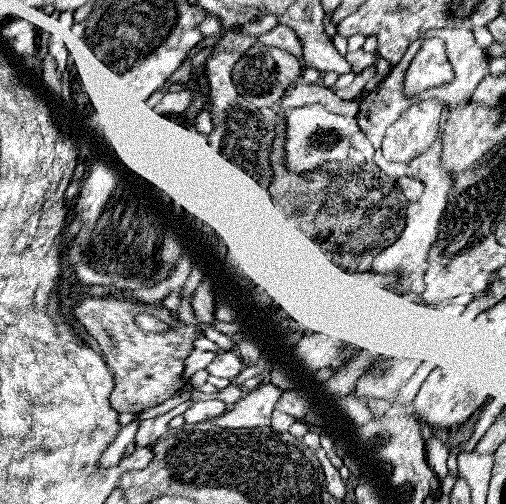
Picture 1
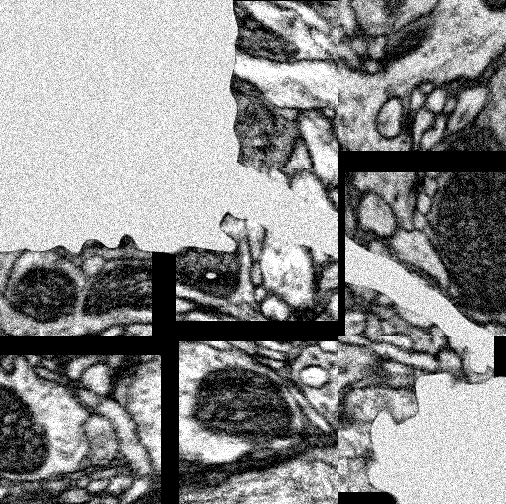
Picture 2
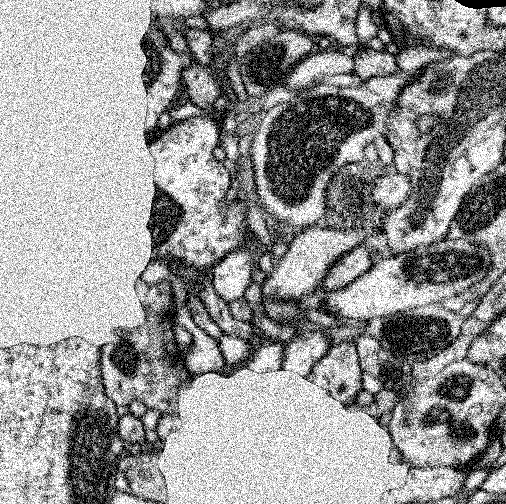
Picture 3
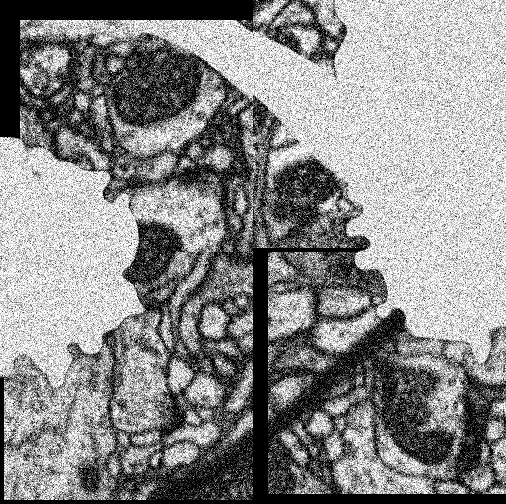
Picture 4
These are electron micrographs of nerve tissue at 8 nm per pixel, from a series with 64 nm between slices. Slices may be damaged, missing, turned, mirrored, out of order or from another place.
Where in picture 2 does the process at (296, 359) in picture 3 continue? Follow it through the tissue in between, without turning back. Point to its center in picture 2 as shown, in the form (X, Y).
(374, 212)

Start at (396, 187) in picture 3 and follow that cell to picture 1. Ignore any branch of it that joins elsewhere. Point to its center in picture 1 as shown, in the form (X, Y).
(411, 189)

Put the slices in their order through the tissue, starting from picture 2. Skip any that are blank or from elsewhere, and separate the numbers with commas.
2, 1, 4, 3

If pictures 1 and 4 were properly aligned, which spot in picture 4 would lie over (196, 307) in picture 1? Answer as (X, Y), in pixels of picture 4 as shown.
(181, 314)

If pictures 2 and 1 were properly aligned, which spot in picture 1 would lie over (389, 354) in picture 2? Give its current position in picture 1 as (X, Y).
(148, 401)

